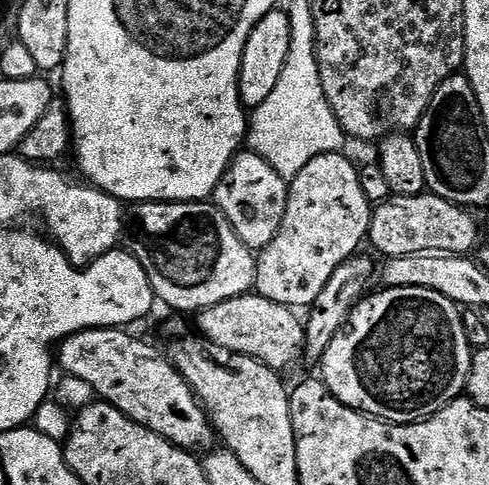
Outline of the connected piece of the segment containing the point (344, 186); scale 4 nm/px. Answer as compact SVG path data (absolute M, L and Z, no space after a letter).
M341 152L315 156L289 182L283 224L275 240L256 255L255 290L267 300L290 308L312 306L319 292L327 288L327 280L368 239L374 207L363 194L358 167L353 167L352 160L345 156Z

